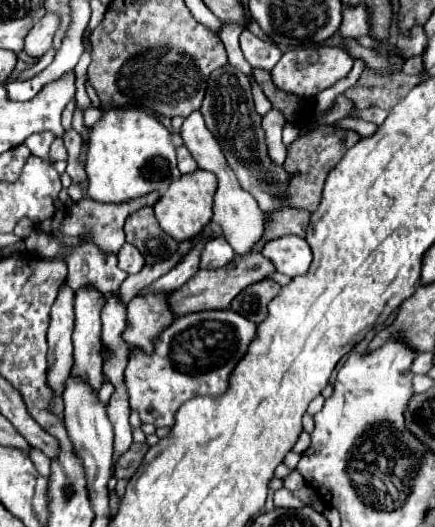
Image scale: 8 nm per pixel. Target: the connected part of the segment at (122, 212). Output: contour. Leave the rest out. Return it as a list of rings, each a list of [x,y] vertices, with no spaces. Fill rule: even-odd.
[[[154,191],[148,195],[132,199],[128,203],[112,204],[108,203],[96,203],[88,197],[80,199],[78,203],[74,203],[70,207],[70,213],[68,217],[64,219],[64,225],[60,227],[62,235],[70,235],[70,237],[76,237],[76,235],[90,235],[92,237],[92,243],[98,245],[98,249],[102,253],[118,253],[120,247],[126,243],[124,241],[124,221],[130,213],[134,213],[136,209],[144,206],[153,206],[160,198],[160,193]]]

